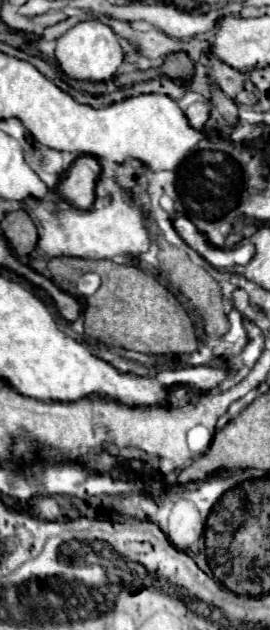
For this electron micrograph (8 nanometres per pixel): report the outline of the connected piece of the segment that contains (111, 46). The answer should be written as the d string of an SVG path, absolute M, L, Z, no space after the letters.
M92 19L74 25L56 41L56 61L69 78L106 83L118 75L124 63L124 51L118 41L118 35L108 25Z

